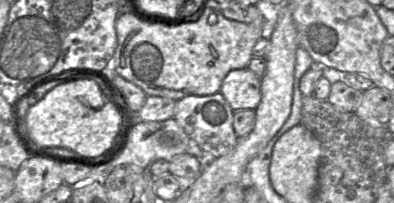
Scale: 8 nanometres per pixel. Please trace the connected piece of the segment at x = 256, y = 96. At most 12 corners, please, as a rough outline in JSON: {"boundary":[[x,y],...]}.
{"boundary":[[248,67],[232,70],[220,93],[234,111],[255,110],[261,80]]}

